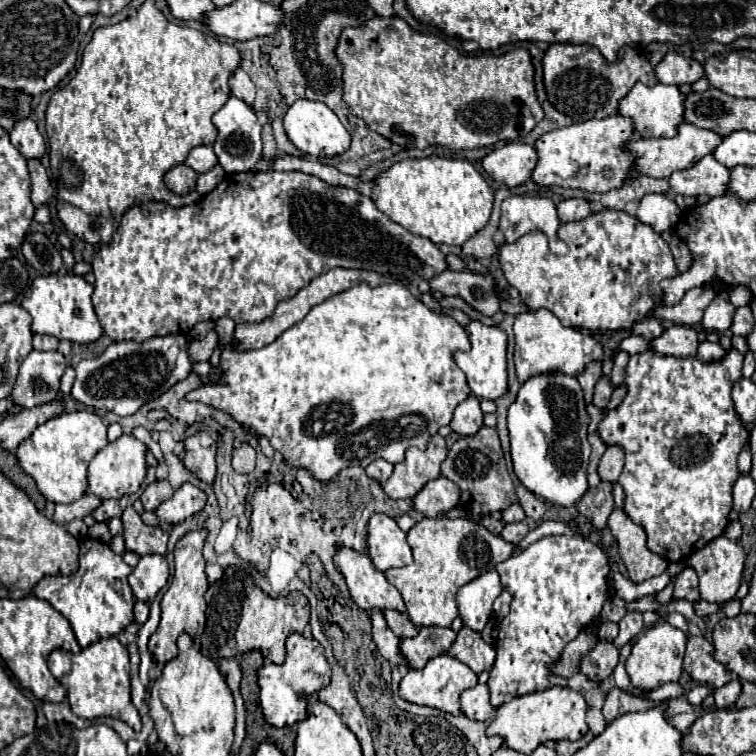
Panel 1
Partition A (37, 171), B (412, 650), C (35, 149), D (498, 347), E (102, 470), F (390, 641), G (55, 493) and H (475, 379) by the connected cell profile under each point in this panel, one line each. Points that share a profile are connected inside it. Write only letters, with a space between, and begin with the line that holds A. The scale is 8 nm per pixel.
A
B
C
D H
E
F
G

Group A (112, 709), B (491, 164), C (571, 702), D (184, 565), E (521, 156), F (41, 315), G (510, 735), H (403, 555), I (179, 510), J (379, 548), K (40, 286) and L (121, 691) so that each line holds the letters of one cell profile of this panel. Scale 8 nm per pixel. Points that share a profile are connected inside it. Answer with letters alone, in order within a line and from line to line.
A L
B E
C G
D
F K
H J
I

